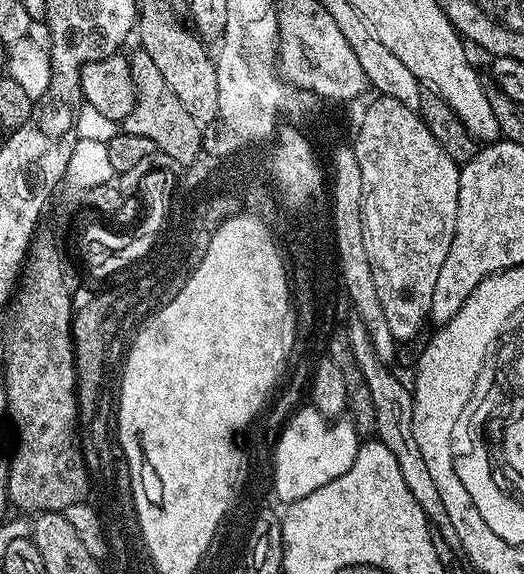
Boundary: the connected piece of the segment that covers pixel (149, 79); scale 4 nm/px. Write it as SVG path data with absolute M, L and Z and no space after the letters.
M140 47L134 48L134 53L128 54L129 64L131 65L131 75L133 85L137 89L137 100L134 101L131 111L125 116L123 122L124 132L131 135L143 135L143 139L151 139L154 150L166 153L170 162L181 158L181 161L190 161L197 151L197 129L196 122L175 99L175 91L167 87L167 79L163 79L163 74L159 72L159 67L155 67L155 62L151 60L151 55Z

